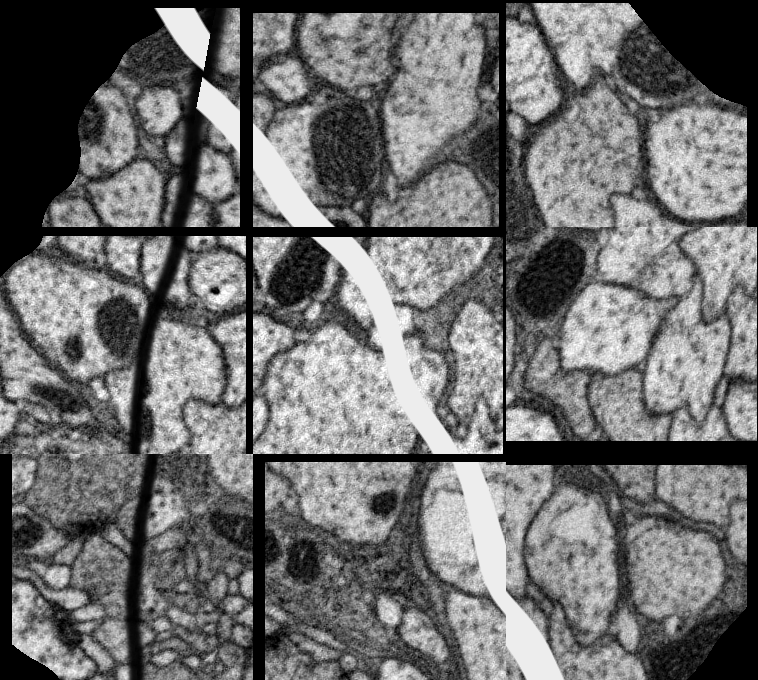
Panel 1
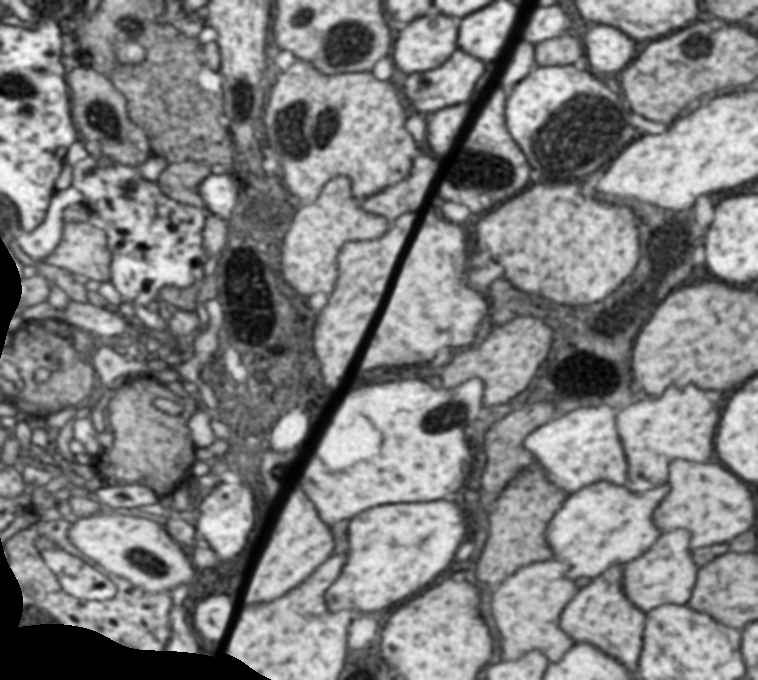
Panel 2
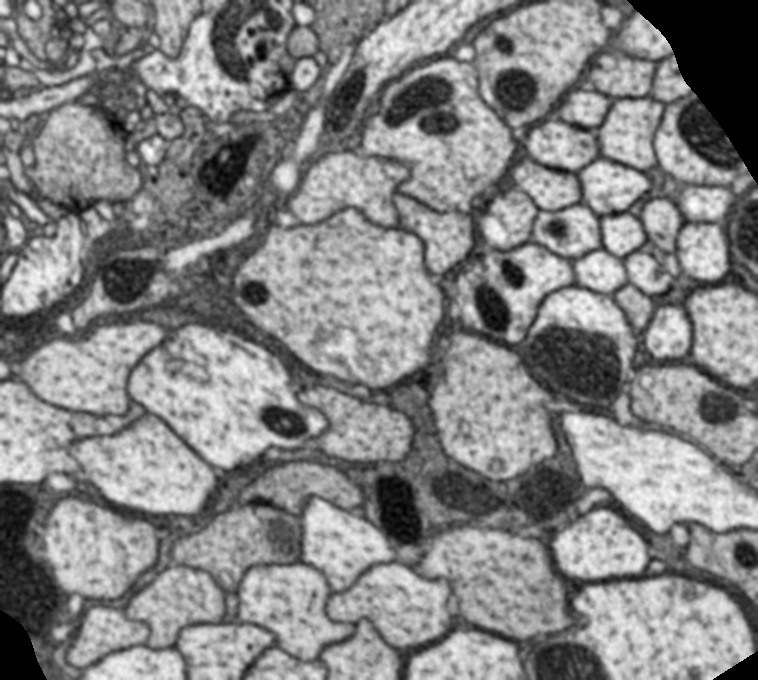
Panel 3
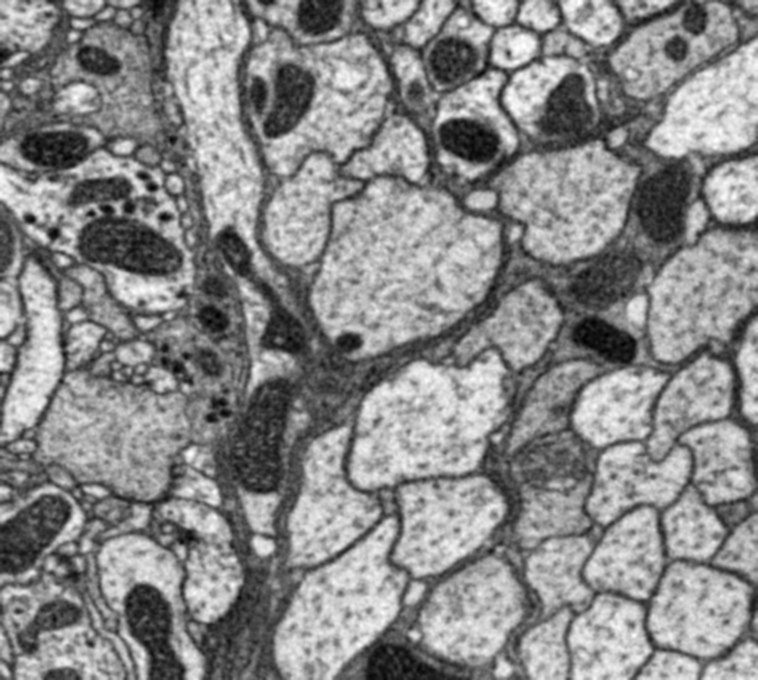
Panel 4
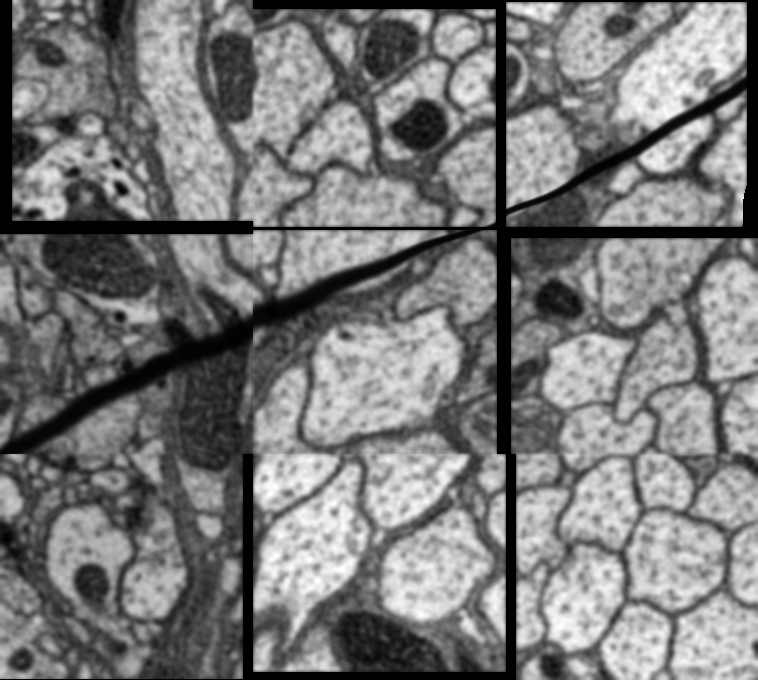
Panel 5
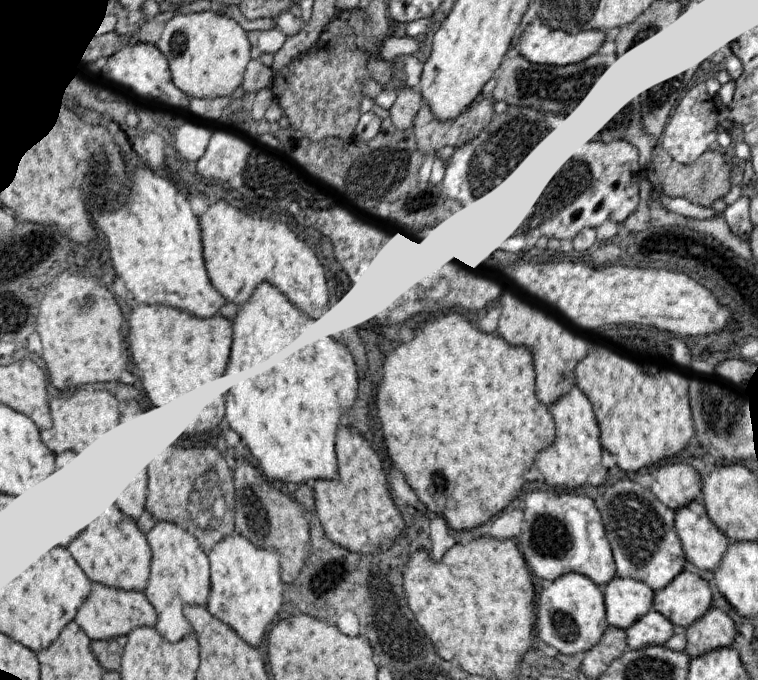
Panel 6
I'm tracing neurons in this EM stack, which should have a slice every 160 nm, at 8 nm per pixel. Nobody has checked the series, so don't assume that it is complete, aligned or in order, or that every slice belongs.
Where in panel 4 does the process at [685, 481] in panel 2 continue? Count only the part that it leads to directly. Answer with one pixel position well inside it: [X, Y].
[723, 470]

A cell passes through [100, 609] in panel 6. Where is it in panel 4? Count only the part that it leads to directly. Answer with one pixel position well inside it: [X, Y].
[689, 529]

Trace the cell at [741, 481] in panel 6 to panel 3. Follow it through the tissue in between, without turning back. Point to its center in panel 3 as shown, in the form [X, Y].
[555, 145]

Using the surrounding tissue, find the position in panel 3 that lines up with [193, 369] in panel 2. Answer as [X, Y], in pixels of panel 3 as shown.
[141, 153]

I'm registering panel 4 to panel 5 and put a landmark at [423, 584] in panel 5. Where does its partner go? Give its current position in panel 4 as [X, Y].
[470, 616]

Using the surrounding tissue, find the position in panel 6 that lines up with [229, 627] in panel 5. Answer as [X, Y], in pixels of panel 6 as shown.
[105, 111]

